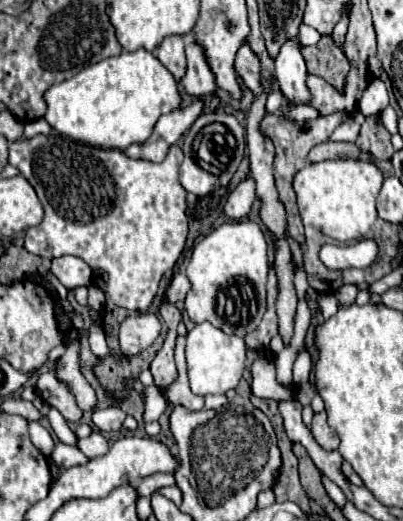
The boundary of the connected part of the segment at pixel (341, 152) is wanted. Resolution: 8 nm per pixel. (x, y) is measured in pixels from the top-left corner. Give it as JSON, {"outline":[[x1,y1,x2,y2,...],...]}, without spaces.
{"outline":[[322,142,314,146,308,154,310,162,322,162,322,160,338,160,338,158,358,158,360,150,356,144,348,142]]}

